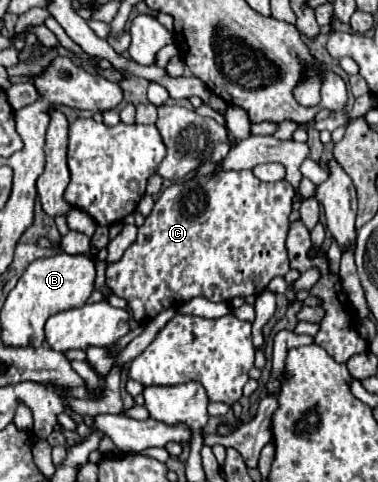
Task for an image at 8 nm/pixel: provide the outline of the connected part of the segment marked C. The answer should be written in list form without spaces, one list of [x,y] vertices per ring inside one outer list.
[[[220,171],[174,183],[162,191],[150,217],[138,229],[136,241],[126,249],[122,259],[108,265],[106,285],[112,293],[128,301],[130,313],[138,323],[148,323],[160,311],[174,307],[178,297],[180,303],[192,297],[206,297],[218,303],[230,301],[232,297],[258,295],[268,287],[272,277],[290,271],[286,235],[292,199],[294,187],[288,181],[264,183],[252,171]]]

